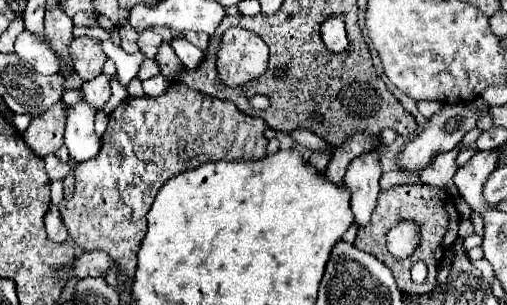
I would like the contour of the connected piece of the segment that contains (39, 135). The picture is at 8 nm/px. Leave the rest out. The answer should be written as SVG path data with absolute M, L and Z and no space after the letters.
M56 103L52 109L48 109L44 115L32 119L30 127L24 131L24 141L28 147L38 155L46 157L50 153L56 153L64 143L64 123L66 123L66 111L64 103Z

